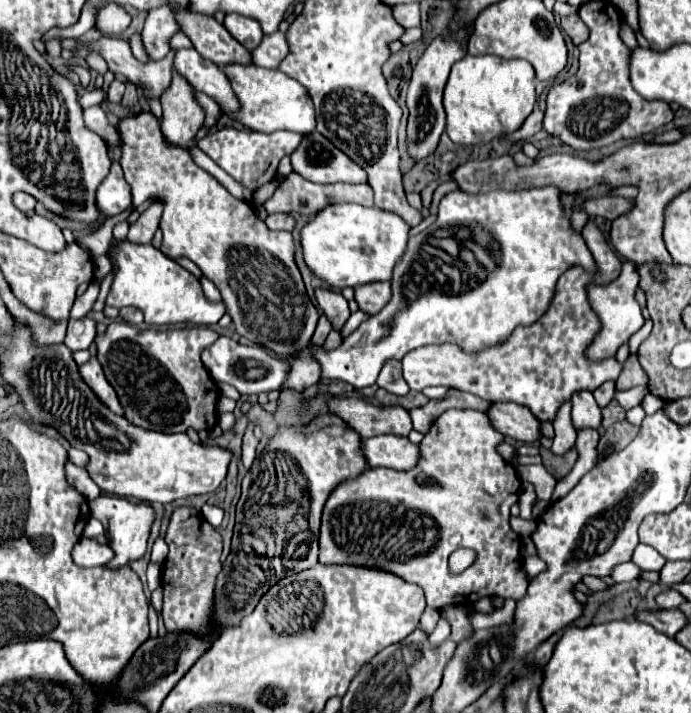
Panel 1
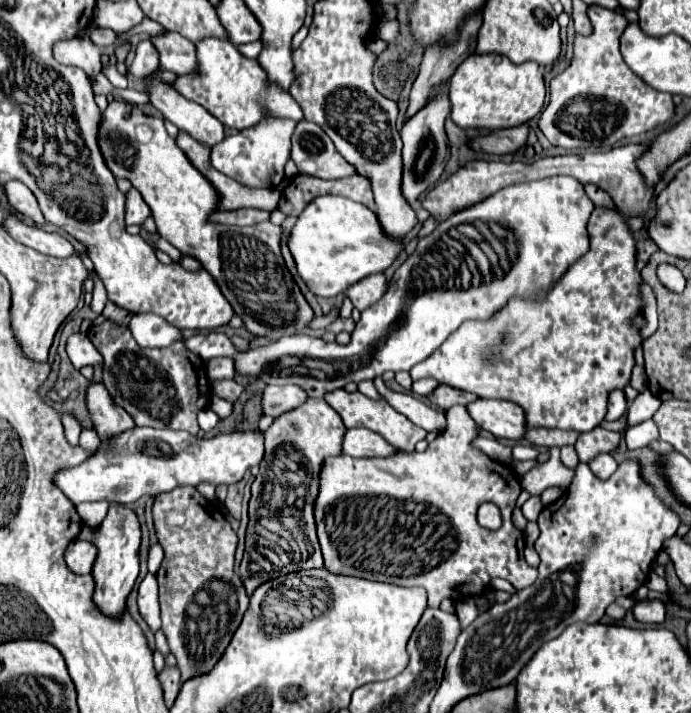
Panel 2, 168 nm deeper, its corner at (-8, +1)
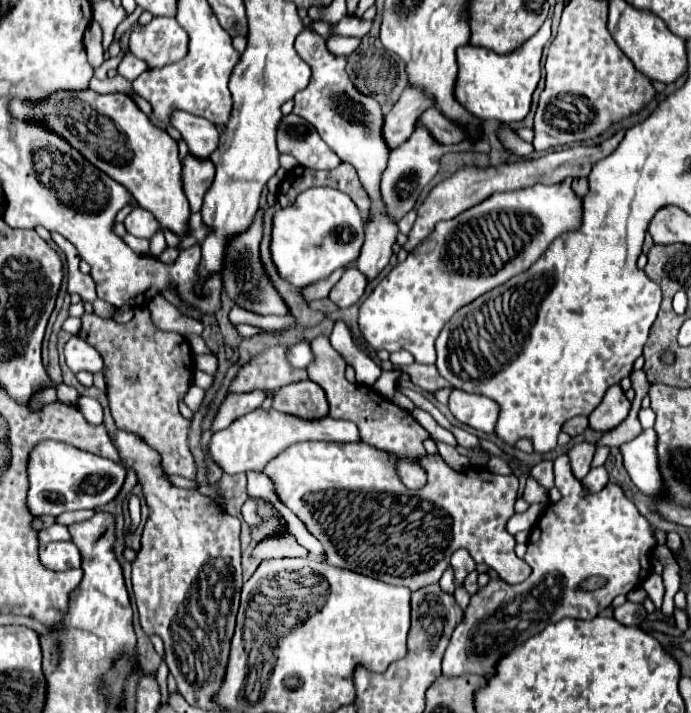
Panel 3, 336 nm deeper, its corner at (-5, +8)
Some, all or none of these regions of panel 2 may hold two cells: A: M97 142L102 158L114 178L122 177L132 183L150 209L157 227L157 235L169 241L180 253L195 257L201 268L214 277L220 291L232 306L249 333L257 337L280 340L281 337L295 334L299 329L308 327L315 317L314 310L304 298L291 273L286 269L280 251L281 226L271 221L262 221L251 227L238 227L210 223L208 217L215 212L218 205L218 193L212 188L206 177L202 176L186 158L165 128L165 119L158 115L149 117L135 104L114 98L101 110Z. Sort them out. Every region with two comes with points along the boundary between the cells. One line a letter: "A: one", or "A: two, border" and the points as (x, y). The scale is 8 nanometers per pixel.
A: one

